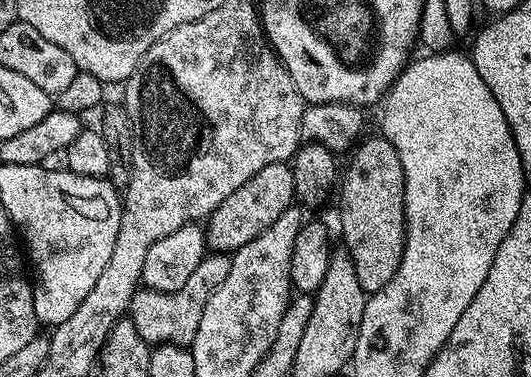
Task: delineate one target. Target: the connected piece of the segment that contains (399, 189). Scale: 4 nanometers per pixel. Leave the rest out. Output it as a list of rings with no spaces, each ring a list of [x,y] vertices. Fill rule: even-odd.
[[[375,137],[375,139],[363,138],[361,142],[357,144],[357,147],[353,150],[350,164],[345,164],[344,174],[340,179],[340,191],[342,187],[342,239],[344,242],[344,249],[352,257],[352,261],[356,265],[356,278],[360,281],[360,289],[364,289],[367,293],[373,293],[384,289],[384,285],[388,285],[388,281],[392,281],[393,275],[396,273],[396,269],[400,265],[402,260],[402,246],[406,240],[406,218],[404,217],[404,169],[400,169],[400,157],[396,153],[396,149],[392,149],[392,145],[388,140],[381,137]]]

